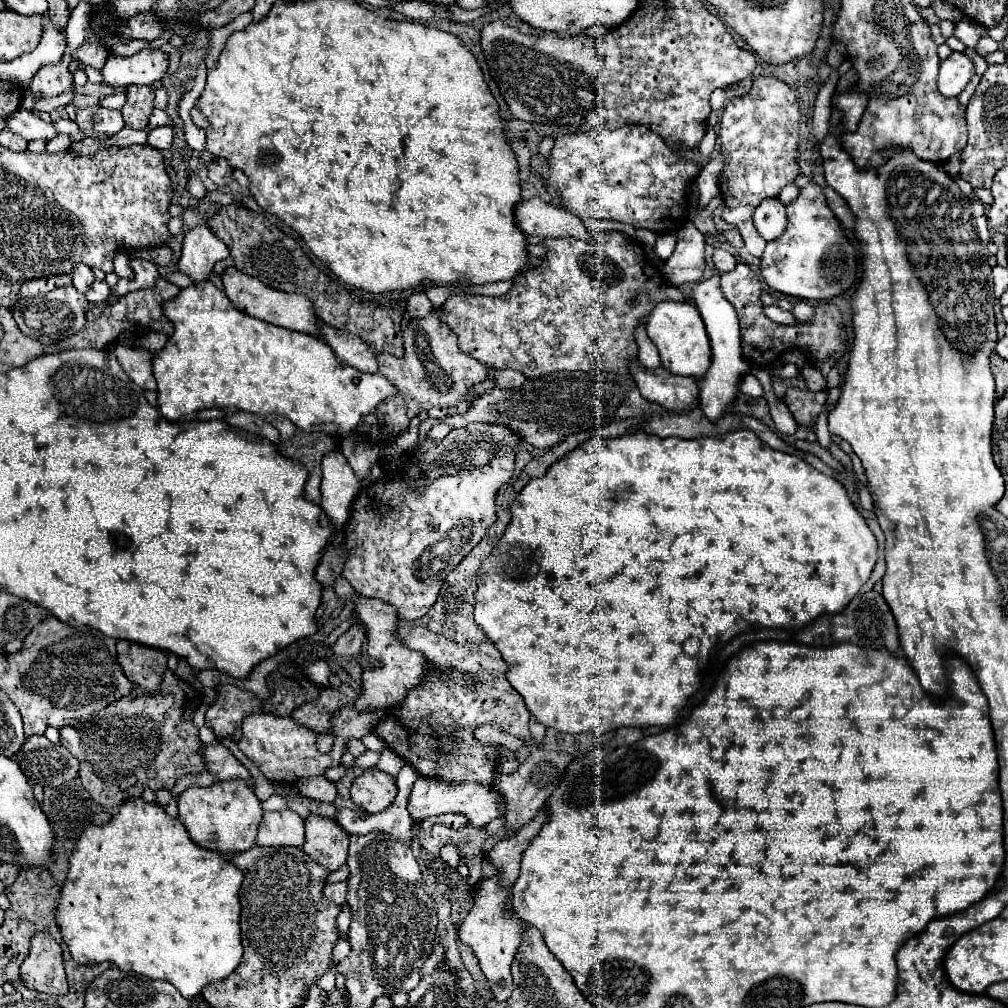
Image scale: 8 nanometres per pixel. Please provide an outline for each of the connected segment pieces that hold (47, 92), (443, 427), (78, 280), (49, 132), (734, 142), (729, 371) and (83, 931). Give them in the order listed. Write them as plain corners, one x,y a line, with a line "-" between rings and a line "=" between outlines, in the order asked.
66,52
60,64
42,66
30,82
32,92
42,92
44,96
58,96
72,88
72,74
68,72
70,54
=
436,422
432,428
430,428
430,432
428,432
428,438
430,440
434,440
434,442
442,442
448,434
450,434
450,426
448,424
444,424
444,422
=
74,264
74,272
72,272
72,286
78,292
86,292
90,288
90,284
94,282
94,274
86,264
=
16,110
6,120
6,124
12,132
22,134
26,140
44,140
44,142
48,142
50,138
54,138
58,134
52,122
44,122
44,120
36,118
32,112
26,112
26,110
=
756,76
750,92
732,98
722,112
720,154
726,160
726,170
720,176
720,192
724,198
722,220
738,228
752,256
760,256
766,246
766,240
752,224
754,208
766,198
778,198
782,188
802,174
798,166
800,122
802,114
794,90
772,76
=
712,276
710,280
702,280
702,282
692,286
694,304
696,304
696,308
704,320
704,326
706,326
706,332
710,338
710,346
712,346
710,368
706,370
706,376
702,376
698,380
702,412
712,422
716,422
718,416
722,416
724,410
732,404
744,372
750,370
750,364
742,356
742,344
740,344
742,340
740,340
740,326
738,326
736,310
732,308
732,304
728,300
724,300
718,282
720,282
720,276
=
130,798
110,822
86,826
80,832
74,854
70,854
66,882
60,888
56,924
78,964
112,962
120,970
166,980
182,996
194,998
204,986
230,976
242,958
240,884
242,872
222,854
192,844
178,818
168,816
154,802

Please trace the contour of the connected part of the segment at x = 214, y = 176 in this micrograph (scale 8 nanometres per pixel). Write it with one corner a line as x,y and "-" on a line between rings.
216,158
208,164
208,178
216,186
226,186
232,182
232,168
228,166
228,162
224,158

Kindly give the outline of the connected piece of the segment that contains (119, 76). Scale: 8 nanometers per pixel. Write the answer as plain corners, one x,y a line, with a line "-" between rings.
144,48
128,58
122,56
110,56
108,62
102,68
104,84
114,88
126,88
130,84
148,86
156,80
160,80
168,70
166,54
160,50

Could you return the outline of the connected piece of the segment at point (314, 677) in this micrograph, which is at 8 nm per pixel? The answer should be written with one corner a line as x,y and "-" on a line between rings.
314,662
310,668
305,670
304,674
306,677
310,678
312,684
316,684
316,686
324,686
324,688
328,686
328,676
330,676
328,662

